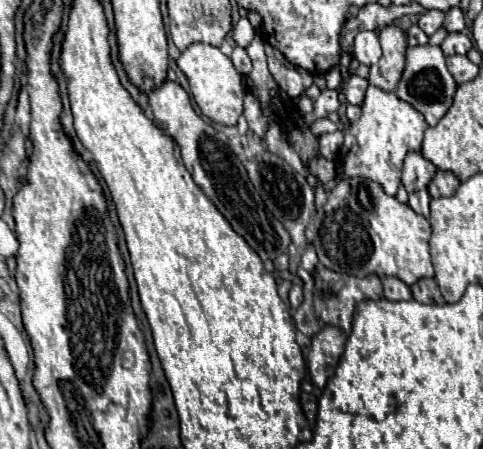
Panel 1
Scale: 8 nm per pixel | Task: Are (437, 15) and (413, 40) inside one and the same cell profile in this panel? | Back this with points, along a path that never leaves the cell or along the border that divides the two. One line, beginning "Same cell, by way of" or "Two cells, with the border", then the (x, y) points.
Two cells, with the border (415, 21), (417, 25), (429, 37)

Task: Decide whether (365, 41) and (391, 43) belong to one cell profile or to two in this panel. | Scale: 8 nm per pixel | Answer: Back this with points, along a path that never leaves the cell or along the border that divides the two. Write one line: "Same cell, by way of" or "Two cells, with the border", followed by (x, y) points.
Two cells, with the border (373, 68), (380, 61), (382, 55), (378, 32)

